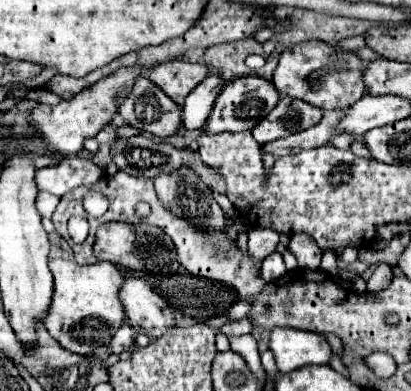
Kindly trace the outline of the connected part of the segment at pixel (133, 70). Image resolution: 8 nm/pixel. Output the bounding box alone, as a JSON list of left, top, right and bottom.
[31,66,145,162]

